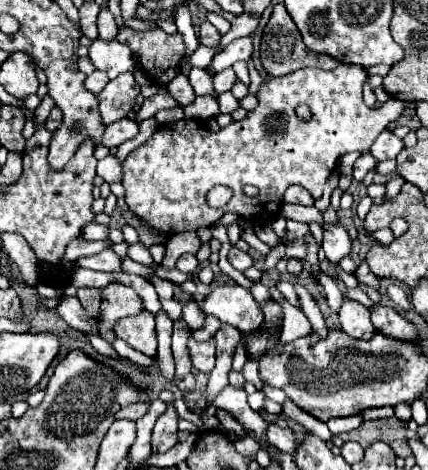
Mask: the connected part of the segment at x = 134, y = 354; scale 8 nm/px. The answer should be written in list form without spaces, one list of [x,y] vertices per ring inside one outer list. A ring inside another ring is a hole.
[[[116,338],[111,343],[111,346],[120,356],[125,357],[135,363],[139,363],[141,365],[149,365],[153,362],[153,358],[143,355],[143,353],[129,347],[129,345],[127,345],[127,343],[125,343],[125,341],[122,339]]]

